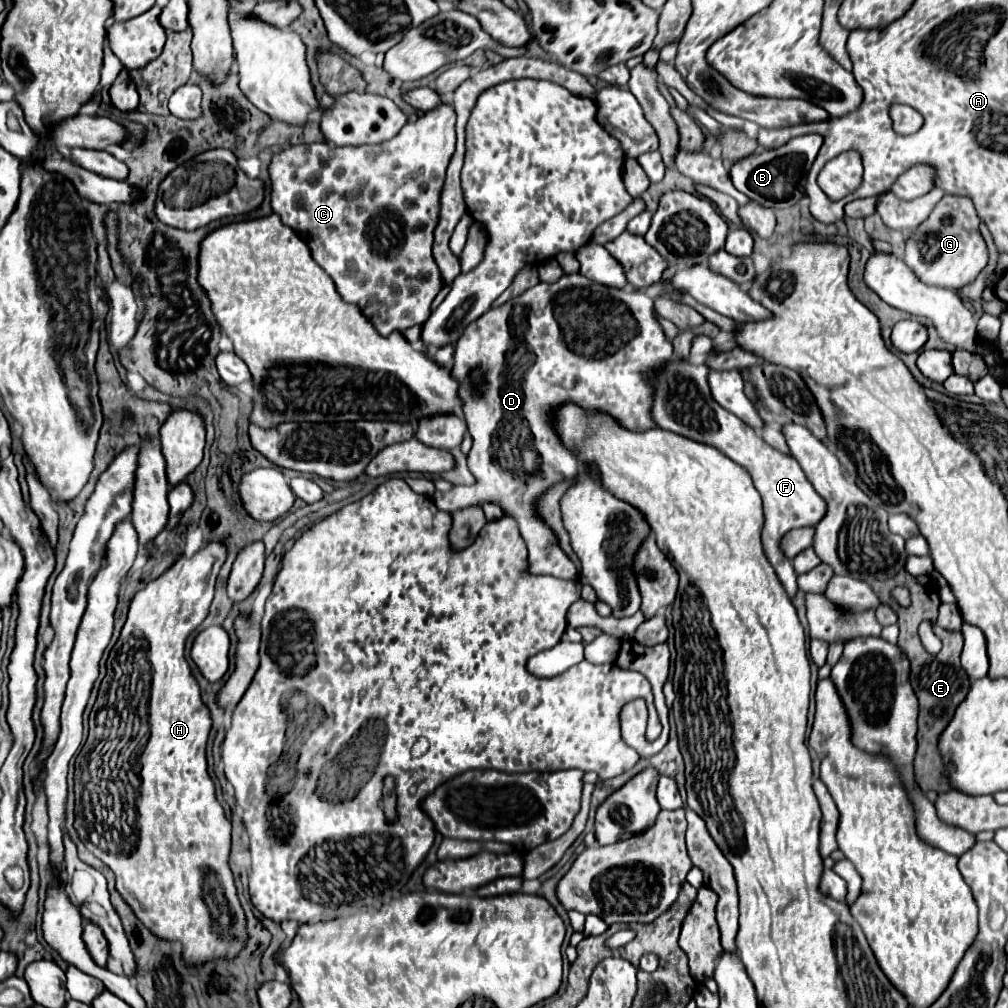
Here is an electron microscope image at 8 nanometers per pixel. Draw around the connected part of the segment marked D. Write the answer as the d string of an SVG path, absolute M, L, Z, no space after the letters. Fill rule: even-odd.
M572 273L562 275L552 285L538 283L504 305L490 309L484 317L480 317L480 321L474 321L468 329L464 329L460 341L456 343L452 365L452 377L460 381L464 419L470 435L474 437L474 445L468 453L468 467L478 483L472 487L456 485L448 493L434 493L434 503L438 505L440 501L440 509L448 513L470 505L482 505L486 501L498 503L518 521L520 533L530 547L528 573L576 579L578 571L574 563L558 547L558 541L548 525L534 513L534 501L538 495L550 485L562 481L564 475L576 477L580 465L576 451L560 441L560 435L554 429L554 413L560 405L574 403L586 411L610 415L628 431L642 433L656 429L658 425L652 421L652 373L660 371L668 361L672 361L672 343L664 337L656 321L652 299L642 291L602 287L588 281L580 273ZM480 385L486 385L486 389L476 395Z

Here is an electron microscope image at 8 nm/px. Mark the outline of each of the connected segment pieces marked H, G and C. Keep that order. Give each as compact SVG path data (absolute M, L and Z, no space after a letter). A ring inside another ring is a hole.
M210 543L206 547L202 547L192 559L178 559L178 563L174 563L162 577L154 579L152 583L146 585L146 589L138 591L130 603L130 611L128 611L128 619L126 619L126 625L122 629L122 635L120 635L120 645L116 641L114 649L110 651L110 657L108 657L108 673L114 673L116 679L126 679L126 677L140 677L142 681L148 681L148 689L144 689L148 695L150 695L150 685L152 685L152 697L148 701L148 723L152 725L152 737L148 737L148 745L144 747L144 753L140 755L140 785L138 789L134 791L134 797L122 797L122 791L120 791L120 797L112 797L112 791L106 791L102 789L100 791L100 785L96 785L96 781L92 781L92 789L88 791L86 797L90 799L80 799L78 801L78 817L76 817L76 829L78 829L78 835L82 839L84 845L88 845L86 849L90 849L100 861L104 861L114 877L116 877L116 891L124 897L124 901L132 907L134 915L150 929L152 935L160 937L160 939L166 939L166 941L180 941L182 947L184 947L184 963L186 965L206 965L208 961L222 961L222 959L234 959L244 947L246 947L246 941L248 941L248 933L246 933L246 915L244 915L244 909L238 901L238 893L236 893L236 885L234 885L234 877L232 877L232 871L230 871L230 865L228 865L228 857L230 857L230 821L224 817L224 809L222 805L216 801L216 795L214 795L214 783L212 779L208 777L208 771L206 771L206 739L208 739L208 733L210 733L210 715L208 715L208 709L202 705L202 699L200 699L200 689L198 689L198 683L196 679L192 677L190 673L190 667L184 659L184 643L188 639L188 635L204 621L204 617L208 615L208 607L212 603L212 597L214 597L214 581L218 577L218 571L224 563L224 545L222 543Z
M944 195L938 201L936 209L932 209L930 217L918 225L912 237L906 239L904 261L908 263L912 271L914 271L914 263L916 267L920 265L920 271L914 271L914 273L926 285L960 289L966 283L974 281L982 273L982 269L988 265L988 247L978 231L978 225L980 225L980 219L976 215L976 209L970 197ZM970 273L972 273L972 279L970 279Z
M452 103L440 105L424 115L420 115L414 123L406 123L404 129L392 139L392 141L384 141L380 145L360 145L360 147L336 147L332 143L310 143L310 145L290 145L286 149L282 149L280 153L272 155L272 161L268 165L268 173L270 173L270 207L276 215L280 215L282 223L290 229L294 229L302 241L306 241L306 245L310 247L310 253L314 257L314 261L330 275L330 279L336 285L336 291L340 293L340 297L346 303L354 303L360 307L360 311L364 313L364 317L376 327L376 331L380 335L390 335L394 331L406 331L408 327L414 325L424 325L426 319L432 313L432 301L438 295L438 291L442 289L442 277L440 277L440 269L432 257L432 237L434 237L434 229L436 229L436 221L440 217L440 189L444 185L444 177L446 177L446 169L450 163L450 157L454 153L454 143L456 143L456 131L454 131L454 123L456 123L456 113L452 109Z

